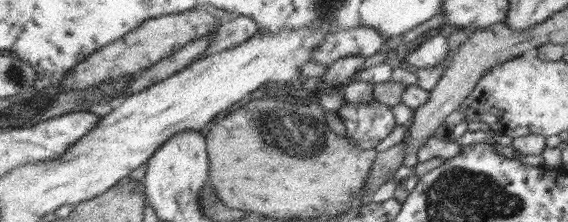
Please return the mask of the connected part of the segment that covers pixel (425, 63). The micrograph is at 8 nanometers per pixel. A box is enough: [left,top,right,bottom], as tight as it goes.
[403,35,448,70]

